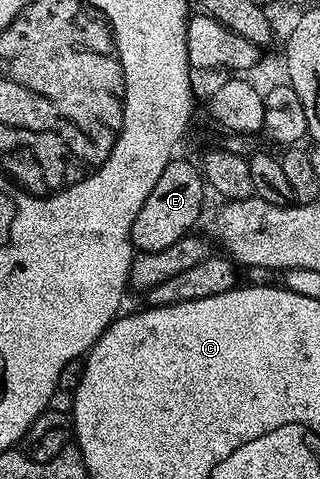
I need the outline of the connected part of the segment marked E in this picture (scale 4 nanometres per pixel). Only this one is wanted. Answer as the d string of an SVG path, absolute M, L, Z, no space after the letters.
M181 157L171 159L164 173L160 173L160 181L152 185L152 193L148 193L148 201L140 205L140 213L136 213L136 221L132 221L131 244L142 253L168 249L168 245L176 245L176 241L180 241L195 230L194 226L202 215L202 198L205 195L208 195L208 187L201 170Z

